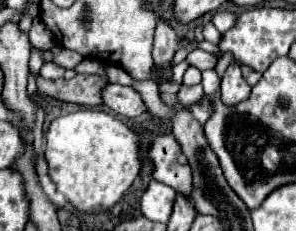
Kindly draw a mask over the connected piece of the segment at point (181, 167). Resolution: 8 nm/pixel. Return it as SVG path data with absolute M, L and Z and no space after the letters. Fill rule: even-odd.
M157 135L149 145L147 161L151 163L151 175L157 181L171 185L177 193L191 195L191 167L173 135Z

